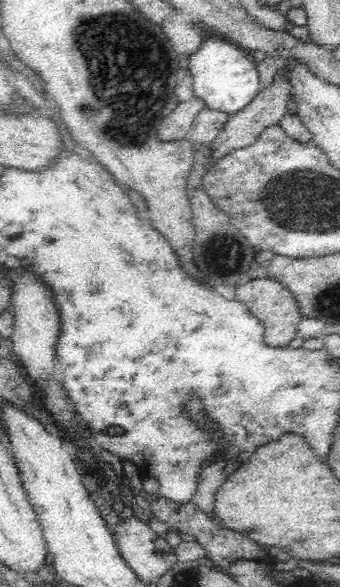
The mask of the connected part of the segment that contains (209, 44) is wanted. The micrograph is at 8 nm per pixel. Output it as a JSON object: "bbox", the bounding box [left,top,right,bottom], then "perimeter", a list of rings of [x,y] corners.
{"bbox":[187,30,262,116],"perimeter":[[[203,30],[203,33],[207,33],[208,38],[200,42],[198,50],[187,59],[187,69],[193,80],[193,96],[202,99],[207,109],[230,116],[242,110],[262,89],[256,63],[250,62],[239,46],[220,35],[208,30]]]}

